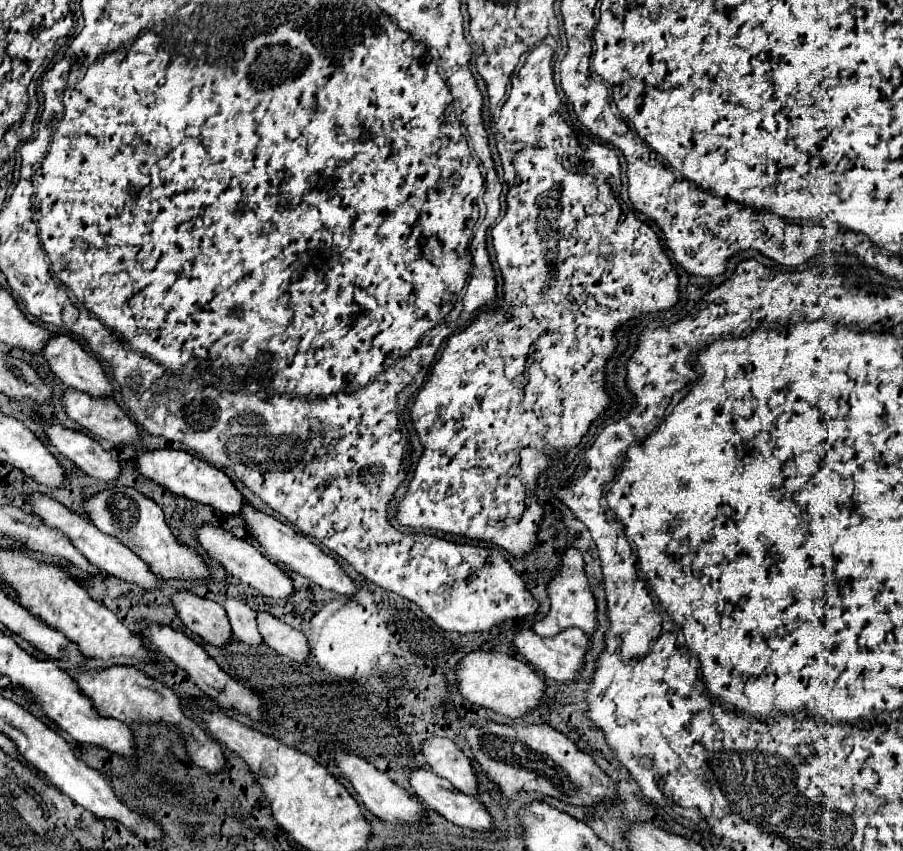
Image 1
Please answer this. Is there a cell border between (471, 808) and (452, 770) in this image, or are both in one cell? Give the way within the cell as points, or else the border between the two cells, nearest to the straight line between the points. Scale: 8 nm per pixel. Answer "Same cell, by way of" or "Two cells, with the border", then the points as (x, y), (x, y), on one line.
Two cells, with the border (427, 768), (436, 775), (447, 779), (458, 791), (476, 796)

